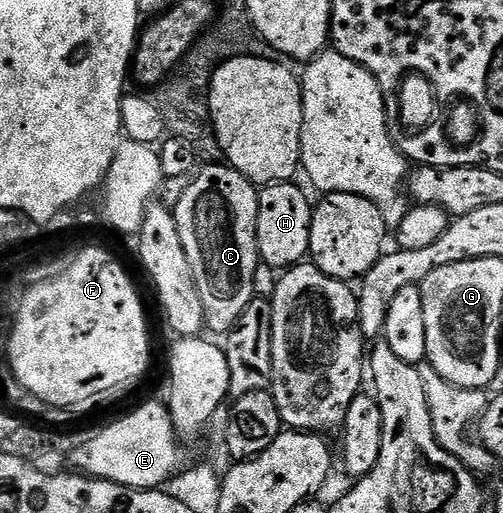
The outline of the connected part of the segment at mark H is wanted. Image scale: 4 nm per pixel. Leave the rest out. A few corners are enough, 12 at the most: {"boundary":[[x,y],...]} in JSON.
{"boundary":[[292,181],[259,190],[256,252],[287,271],[309,256],[313,202]]}

